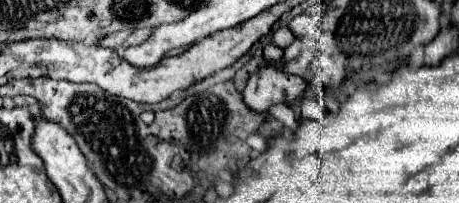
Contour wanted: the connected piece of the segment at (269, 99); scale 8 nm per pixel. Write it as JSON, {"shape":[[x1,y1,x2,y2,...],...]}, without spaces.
{"shape":[[264,65,254,71,244,89,246,105,254,111,268,113,272,105,294,103,306,89,306,81,296,75,288,75,276,65]]}

